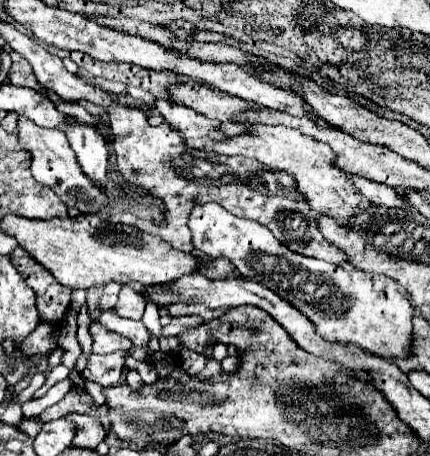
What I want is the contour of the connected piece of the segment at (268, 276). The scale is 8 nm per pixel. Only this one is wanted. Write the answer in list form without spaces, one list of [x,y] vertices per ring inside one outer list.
[[[218,203],[196,205],[188,227],[196,251],[202,251],[212,259],[230,259],[246,279],[262,283],[300,309],[326,341],[354,345],[364,353],[378,355],[386,361],[412,357],[414,309],[400,285],[390,277],[298,255],[288,247],[282,247],[282,243],[278,243],[278,239],[274,239],[274,235],[260,223],[240,219]]]

